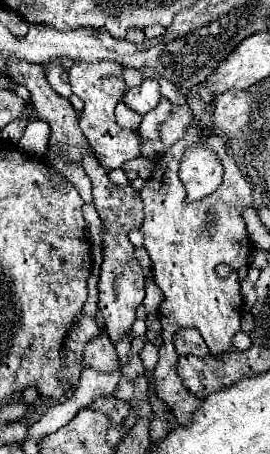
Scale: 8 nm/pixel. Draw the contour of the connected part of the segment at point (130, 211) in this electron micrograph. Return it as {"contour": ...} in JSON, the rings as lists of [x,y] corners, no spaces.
{"contour":[[[89,149],[83,155],[81,165],[85,169],[85,175],[91,179],[93,203],[103,221],[103,235],[101,235],[103,263],[101,263],[101,275],[99,275],[99,283],[97,283],[99,311],[105,317],[105,327],[107,327],[107,335],[109,335],[111,343],[117,343],[131,329],[131,325],[135,321],[135,309],[145,297],[145,289],[143,289],[145,275],[141,271],[139,261],[133,255],[135,247],[127,237],[129,231],[139,229],[143,223],[143,201],[129,183],[119,187],[109,181],[107,169],[97,161],[97,155],[93,153],[93,149]]]}

